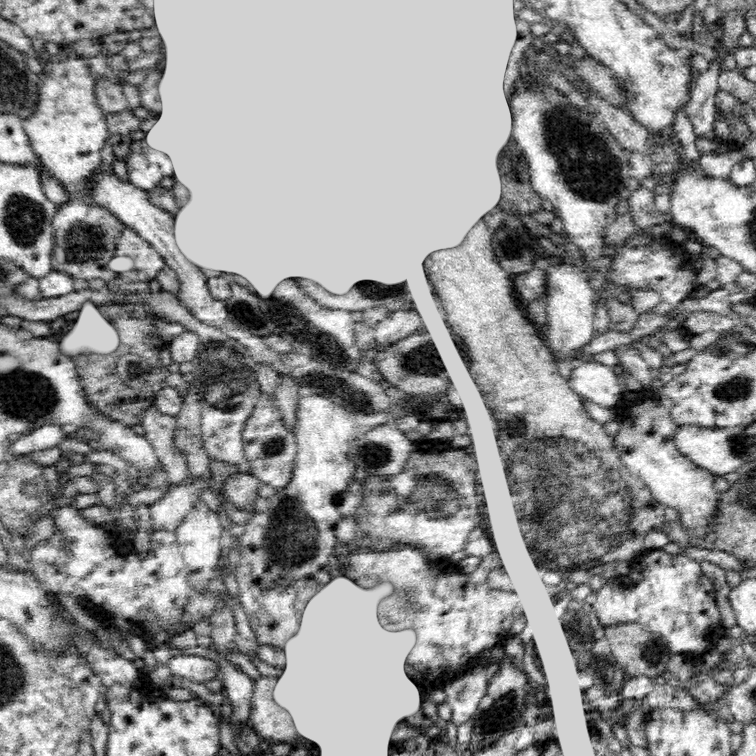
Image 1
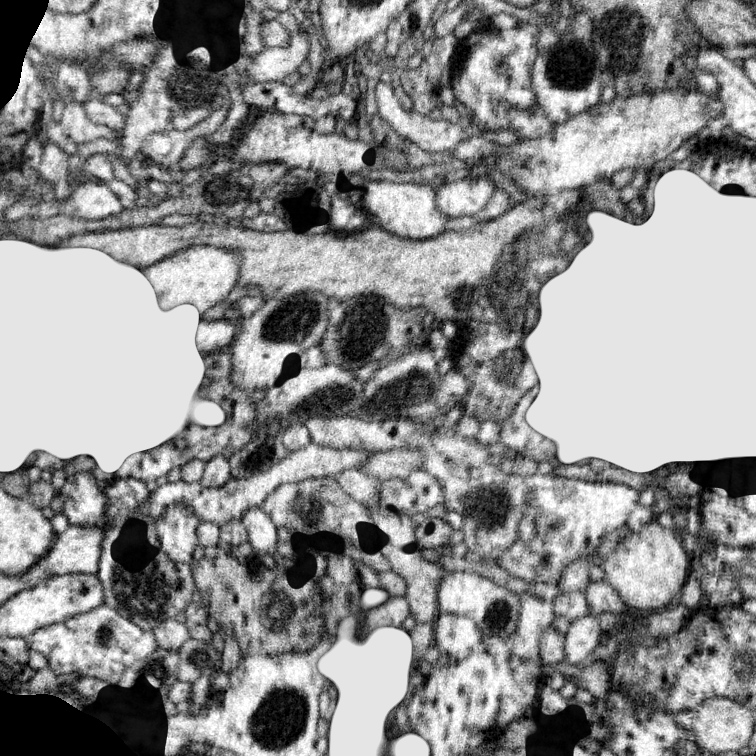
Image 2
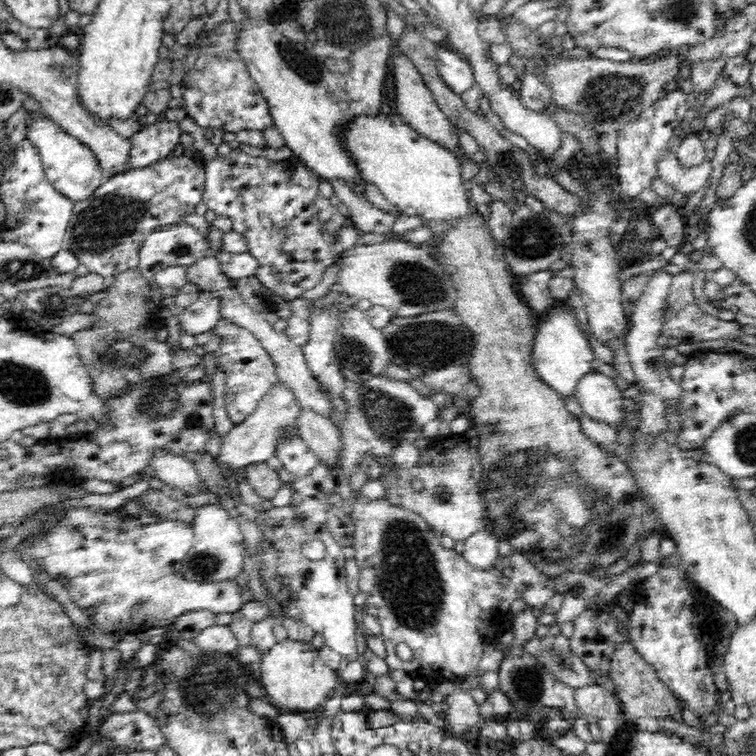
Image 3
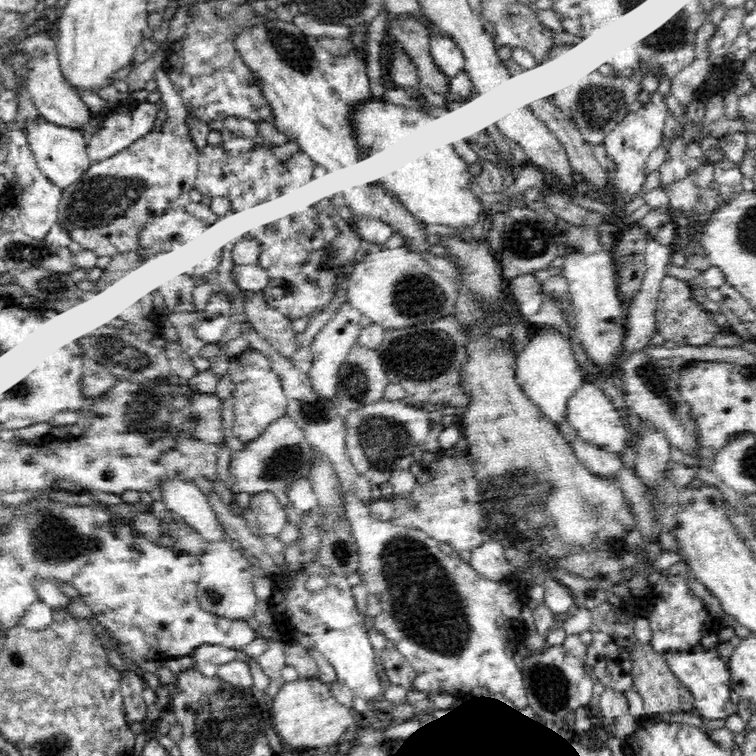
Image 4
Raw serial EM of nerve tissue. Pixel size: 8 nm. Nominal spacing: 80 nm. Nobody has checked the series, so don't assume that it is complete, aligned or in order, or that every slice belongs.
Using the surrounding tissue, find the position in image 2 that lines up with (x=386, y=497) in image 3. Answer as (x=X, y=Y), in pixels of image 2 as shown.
(x=495, y=413)

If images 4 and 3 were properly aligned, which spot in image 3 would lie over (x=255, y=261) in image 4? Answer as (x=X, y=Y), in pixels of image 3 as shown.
(x=250, y=249)

